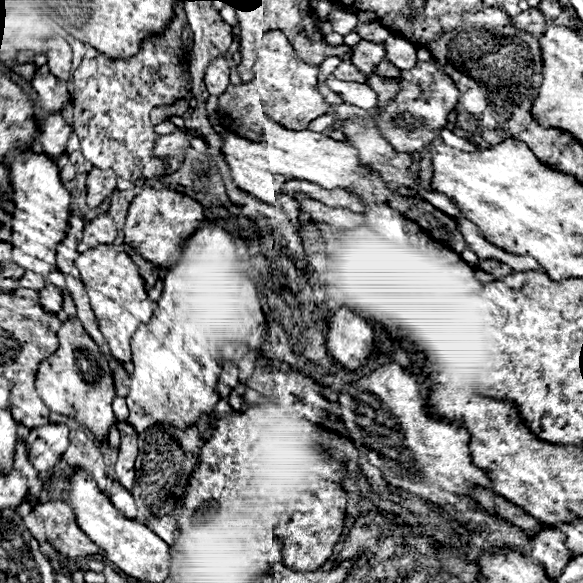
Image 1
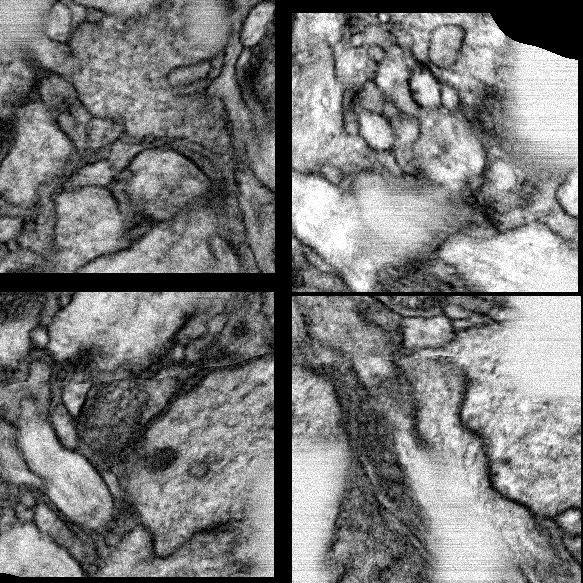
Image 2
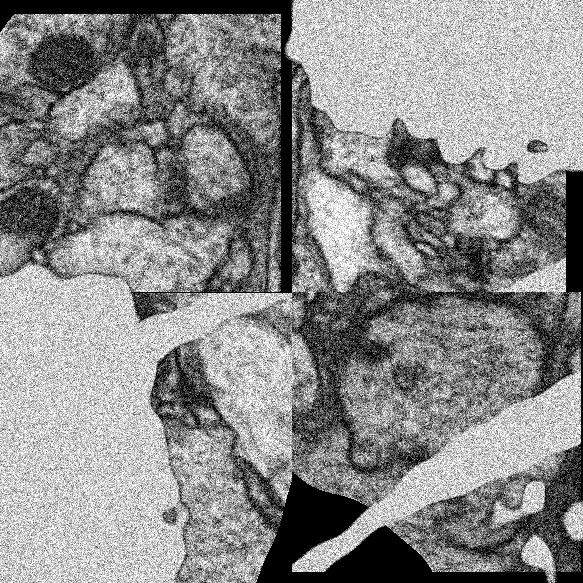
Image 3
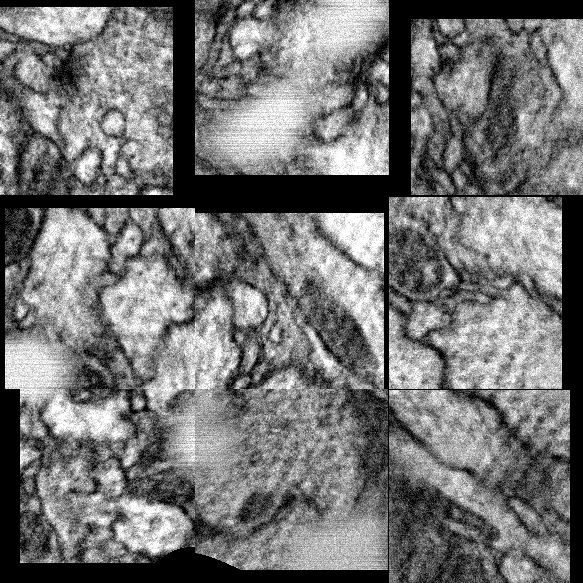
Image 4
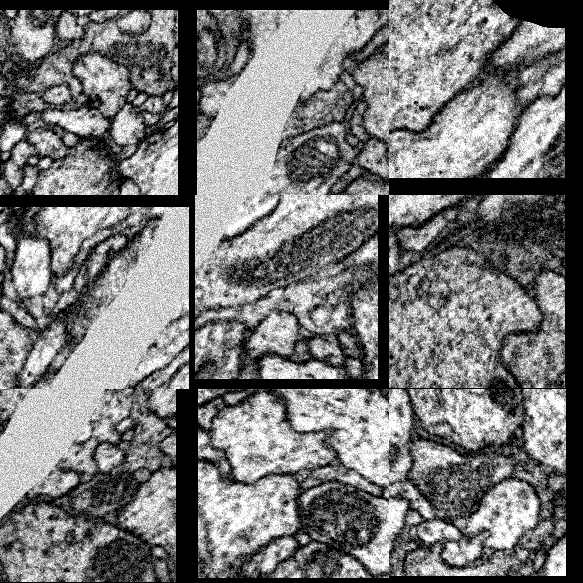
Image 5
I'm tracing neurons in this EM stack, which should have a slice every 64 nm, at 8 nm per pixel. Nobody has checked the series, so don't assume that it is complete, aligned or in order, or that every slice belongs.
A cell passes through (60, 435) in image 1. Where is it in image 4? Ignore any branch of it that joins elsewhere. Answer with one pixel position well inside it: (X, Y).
(24, 456)

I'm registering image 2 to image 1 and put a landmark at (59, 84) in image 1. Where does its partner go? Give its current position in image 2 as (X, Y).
(53, 45)

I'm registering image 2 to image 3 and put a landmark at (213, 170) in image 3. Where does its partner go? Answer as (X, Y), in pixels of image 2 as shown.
(170, 183)

